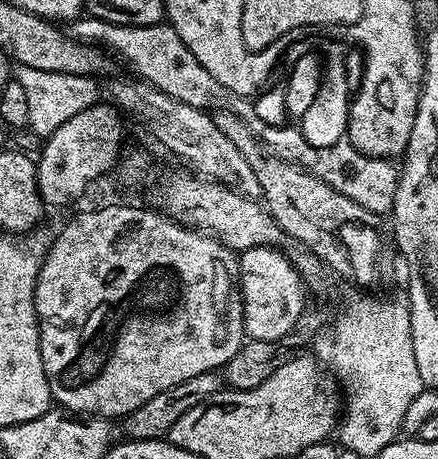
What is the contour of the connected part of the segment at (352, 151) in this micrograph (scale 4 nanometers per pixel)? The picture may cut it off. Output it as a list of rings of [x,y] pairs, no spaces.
[[[348,139],[341,140],[331,147],[322,149],[302,148],[299,164],[335,191],[361,204],[374,215],[388,214],[394,203],[399,176],[398,166],[388,158],[367,156],[354,147]]]

